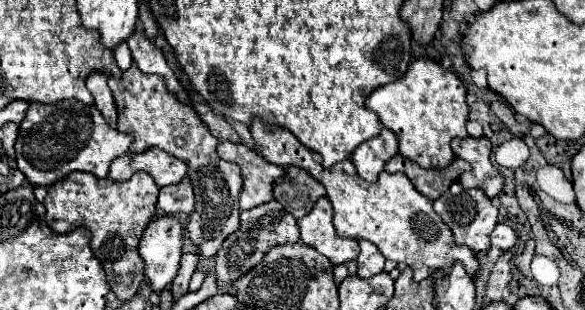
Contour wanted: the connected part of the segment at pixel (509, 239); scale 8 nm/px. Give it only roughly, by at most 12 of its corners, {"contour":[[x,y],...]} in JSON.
{"contour":[[499,223],[489,235],[491,247],[509,251],[517,241],[511,227]]}

